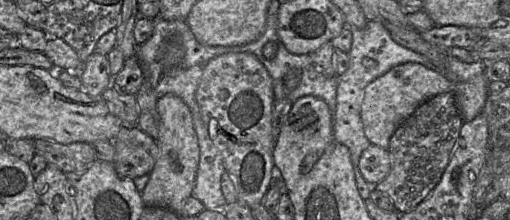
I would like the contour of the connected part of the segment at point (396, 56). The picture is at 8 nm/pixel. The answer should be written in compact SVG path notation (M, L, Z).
M382 19L368 21L363 29L349 28L352 32L352 45L348 52L349 67L338 77L333 133L335 143L345 145L350 151L356 185L360 196L365 201L370 199L370 193L373 187L364 180L359 169L360 156L371 145L365 136L361 120L361 104L366 86L376 78L387 73L391 68L400 64L413 62L430 68L433 68L433 66L423 55L396 43L391 38Z

